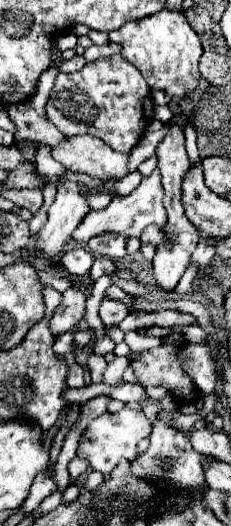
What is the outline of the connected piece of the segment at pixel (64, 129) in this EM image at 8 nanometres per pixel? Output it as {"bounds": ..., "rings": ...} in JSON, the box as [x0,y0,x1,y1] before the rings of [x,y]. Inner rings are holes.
{"bounds":[47,55,153,153],"rings":[[[121,55],[87,63],[77,73],[59,73],[47,101],[49,121],[65,135],[95,135],[119,153],[129,153],[153,119],[153,99],[143,75]]]}

